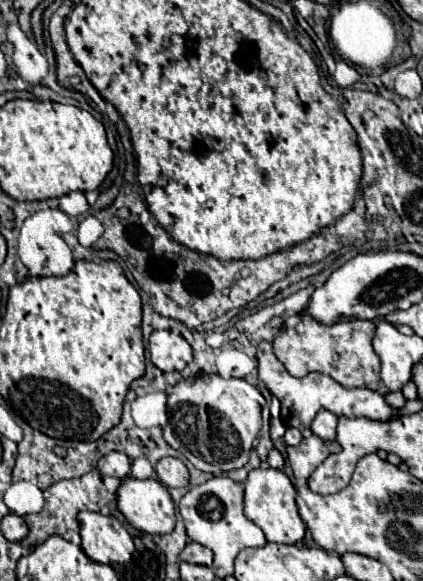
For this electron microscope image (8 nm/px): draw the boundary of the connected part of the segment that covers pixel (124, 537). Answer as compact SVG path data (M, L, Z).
M80 511L78 523L82 549L92 561L106 565L130 561L134 553L134 543L116 517L104 517L94 511Z

